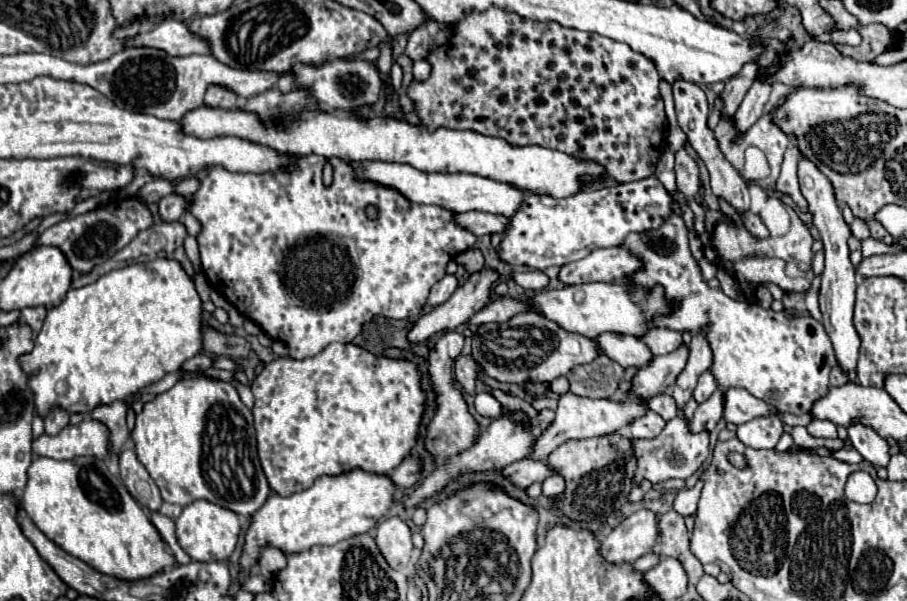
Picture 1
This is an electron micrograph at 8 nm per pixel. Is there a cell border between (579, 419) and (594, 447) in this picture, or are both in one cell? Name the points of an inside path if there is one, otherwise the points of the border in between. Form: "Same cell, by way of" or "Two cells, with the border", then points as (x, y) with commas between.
Two cells, with the border (546, 459), (548, 459), (549, 454), (555, 448), (569, 440), (589, 439), (604, 436), (605, 434), (621, 434), (621, 436), (626, 438), (632, 438)

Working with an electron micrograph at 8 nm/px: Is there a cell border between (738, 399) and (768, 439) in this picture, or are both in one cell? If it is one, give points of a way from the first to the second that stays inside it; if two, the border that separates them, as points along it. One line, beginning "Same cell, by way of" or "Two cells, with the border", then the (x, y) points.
Two cells, with the border (738, 427), (741, 424), (746, 424), (747, 422), (750, 422), (751, 420), (760, 417), (778, 416), (780, 419), (782, 419)

